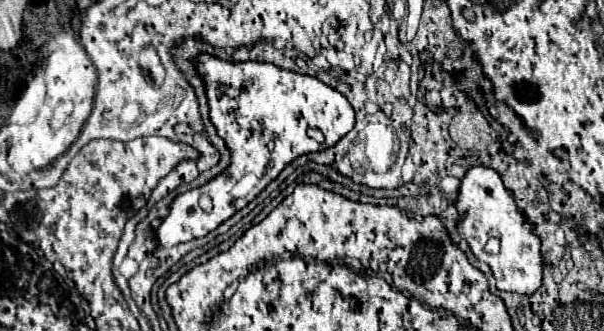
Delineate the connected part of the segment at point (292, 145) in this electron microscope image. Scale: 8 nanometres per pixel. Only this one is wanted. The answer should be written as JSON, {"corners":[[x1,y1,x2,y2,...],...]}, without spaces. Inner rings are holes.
{"corners":[[207,53,197,55,197,61,203,67,201,77,209,101,209,119,231,151,231,163,229,169,205,185,173,199,169,215,155,229,155,239,161,247,205,237,253,201,295,157,333,147,355,125,353,107,347,97,315,77,261,61,229,63],[201,195,211,197,211,211,199,207]]}

